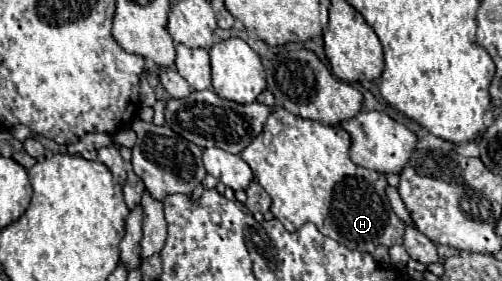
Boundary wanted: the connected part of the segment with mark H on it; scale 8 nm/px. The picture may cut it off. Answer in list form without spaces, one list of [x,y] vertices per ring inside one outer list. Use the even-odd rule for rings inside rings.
[[[275,105],[273,113],[265,123],[265,129],[249,143],[249,147],[243,149],[241,157],[253,169],[257,183],[271,195],[273,199],[271,213],[275,215],[275,219],[279,219],[285,225],[287,231],[297,231],[301,225],[311,221],[317,225],[321,233],[335,239],[337,243],[367,253],[373,253],[377,245],[391,247],[403,243],[405,223],[397,219],[397,215],[389,205],[389,199],[385,195],[385,187],[387,187],[385,175],[355,165],[349,159],[349,147],[351,147],[351,137],[343,129],[323,125],[311,119],[301,119]]]

